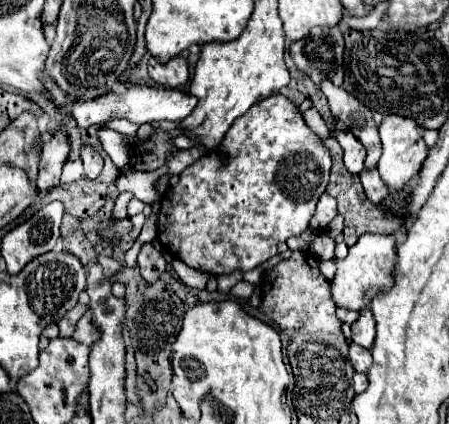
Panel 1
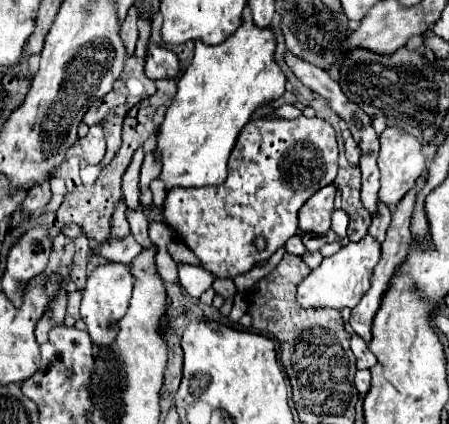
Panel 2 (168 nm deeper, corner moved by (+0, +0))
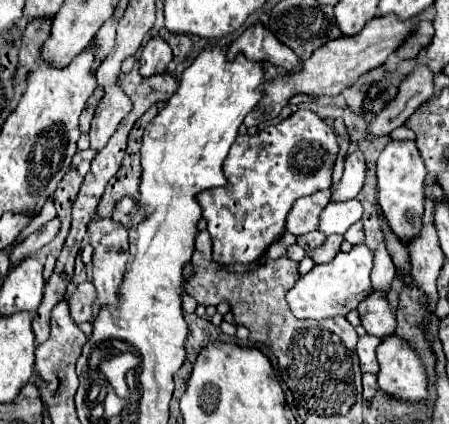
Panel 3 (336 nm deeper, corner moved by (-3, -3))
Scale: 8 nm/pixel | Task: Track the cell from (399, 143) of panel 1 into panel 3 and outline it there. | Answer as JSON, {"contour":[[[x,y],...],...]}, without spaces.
{"contour":[[[390,140],[378,158],[378,204],[390,228],[402,238],[410,240],[422,226],[422,200],[424,200],[426,168],[414,140]]]}

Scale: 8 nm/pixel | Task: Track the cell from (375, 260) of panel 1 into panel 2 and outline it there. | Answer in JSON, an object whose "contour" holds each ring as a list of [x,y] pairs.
{"contour":[[[363,237],[361,241],[353,243],[349,241],[339,253],[325,257],[319,267],[315,267],[303,281],[297,285],[297,305],[303,309],[319,309],[319,307],[331,307],[331,309],[343,309],[343,307],[355,307],[359,299],[369,289],[369,277],[373,275],[373,269],[379,261],[381,245],[371,237]]]}

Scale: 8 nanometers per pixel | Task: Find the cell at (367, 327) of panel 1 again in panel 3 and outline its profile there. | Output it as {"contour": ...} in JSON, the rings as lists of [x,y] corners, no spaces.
{"contour":[[[372,292],[368,300],[362,300],[358,306],[360,326],[378,338],[390,336],[396,330],[396,310],[388,302],[388,292]]]}

